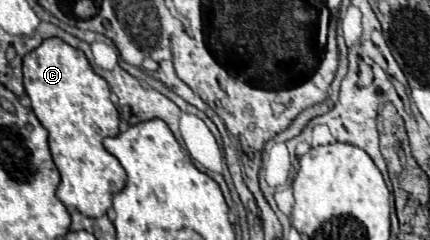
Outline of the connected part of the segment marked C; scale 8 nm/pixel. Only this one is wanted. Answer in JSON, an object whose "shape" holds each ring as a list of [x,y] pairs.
{"shape":[[[48,38],[36,50],[28,52],[22,60],[22,70],[24,70],[24,88],[28,90],[28,96],[32,100],[32,110],[40,120],[40,124],[48,130],[50,152],[62,176],[56,196],[66,206],[72,206],[86,216],[96,218],[106,214],[106,210],[112,206],[112,194],[122,190],[122,186],[126,184],[124,168],[120,168],[120,162],[102,144],[106,136],[118,134],[118,124],[120,124],[118,110],[110,100],[108,82],[92,70],[84,52],[80,52],[78,48],[72,48],[60,38]]]}

